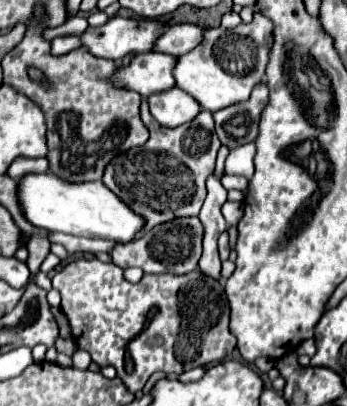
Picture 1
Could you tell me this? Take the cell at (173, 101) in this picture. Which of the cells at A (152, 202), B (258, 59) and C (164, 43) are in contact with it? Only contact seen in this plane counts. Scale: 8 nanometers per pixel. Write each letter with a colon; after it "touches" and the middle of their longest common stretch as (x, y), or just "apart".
A: touches (162, 124)
B: touches (189, 96)
C: apart

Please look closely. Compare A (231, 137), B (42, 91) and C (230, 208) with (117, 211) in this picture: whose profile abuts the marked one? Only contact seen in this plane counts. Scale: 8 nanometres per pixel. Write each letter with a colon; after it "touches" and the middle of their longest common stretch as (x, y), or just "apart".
A: apart
B: touches (70, 180)
C: apart

